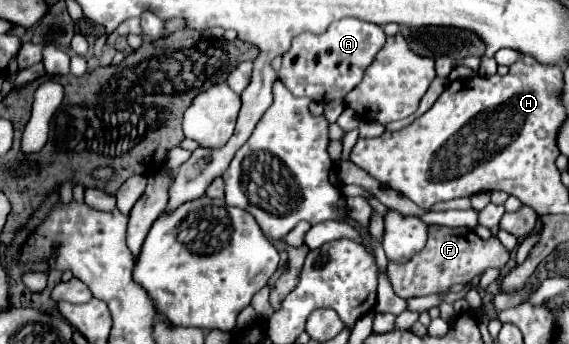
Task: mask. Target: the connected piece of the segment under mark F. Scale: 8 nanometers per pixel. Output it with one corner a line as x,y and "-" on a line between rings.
430,226
428,242
408,264
388,264
388,276
394,292
408,300
414,296
428,296
438,292
448,292
454,284
468,284
474,276
484,274
486,268
504,268
510,254
498,238
488,238
486,242
476,236
470,228
444,228

